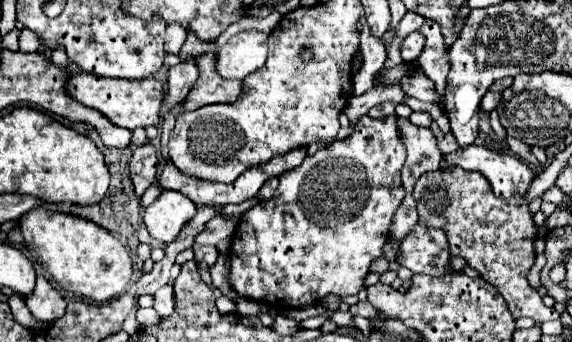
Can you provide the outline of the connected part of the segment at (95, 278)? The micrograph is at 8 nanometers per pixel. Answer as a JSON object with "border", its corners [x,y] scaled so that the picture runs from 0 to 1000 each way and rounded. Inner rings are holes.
{"border":[[[61,605],[37,635],[37,681],[47,716],[68,746],[79,792],[121,857],[159,880],[191,880],[212,863],[229,816],[233,769],[215,711],[170,652],[100,623],[79,605]]]}

